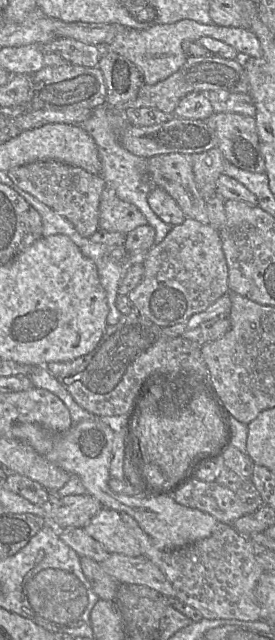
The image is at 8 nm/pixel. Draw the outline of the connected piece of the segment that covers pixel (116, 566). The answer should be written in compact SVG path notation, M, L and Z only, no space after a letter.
M110 554L100 565L119 584L143 585L166 596L177 597L174 587L164 573L145 556L130 557L121 554Z

